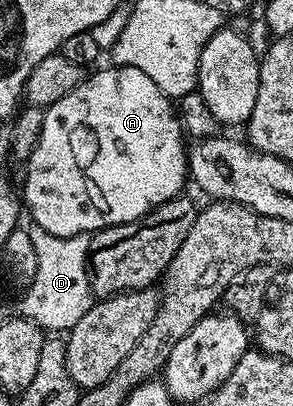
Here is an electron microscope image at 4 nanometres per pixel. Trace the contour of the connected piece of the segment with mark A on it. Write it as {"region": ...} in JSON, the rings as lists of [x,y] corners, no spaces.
{"region":[[[108,67],[94,76],[86,75],[85,81],[75,86],[71,94],[63,94],[59,102],[44,109],[39,140],[24,165],[23,204],[27,216],[50,234],[92,234],[116,224],[135,222],[163,202],[182,195],[181,187],[187,184],[186,137],[170,98],[143,71]]]}

